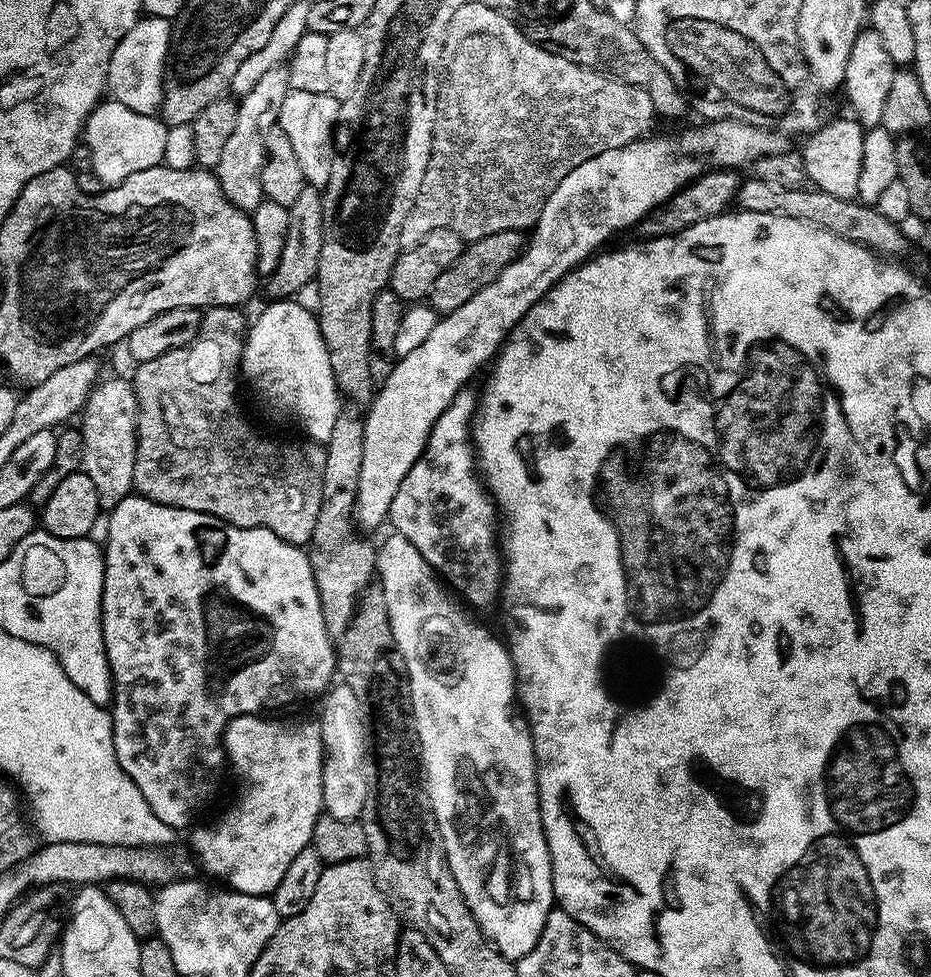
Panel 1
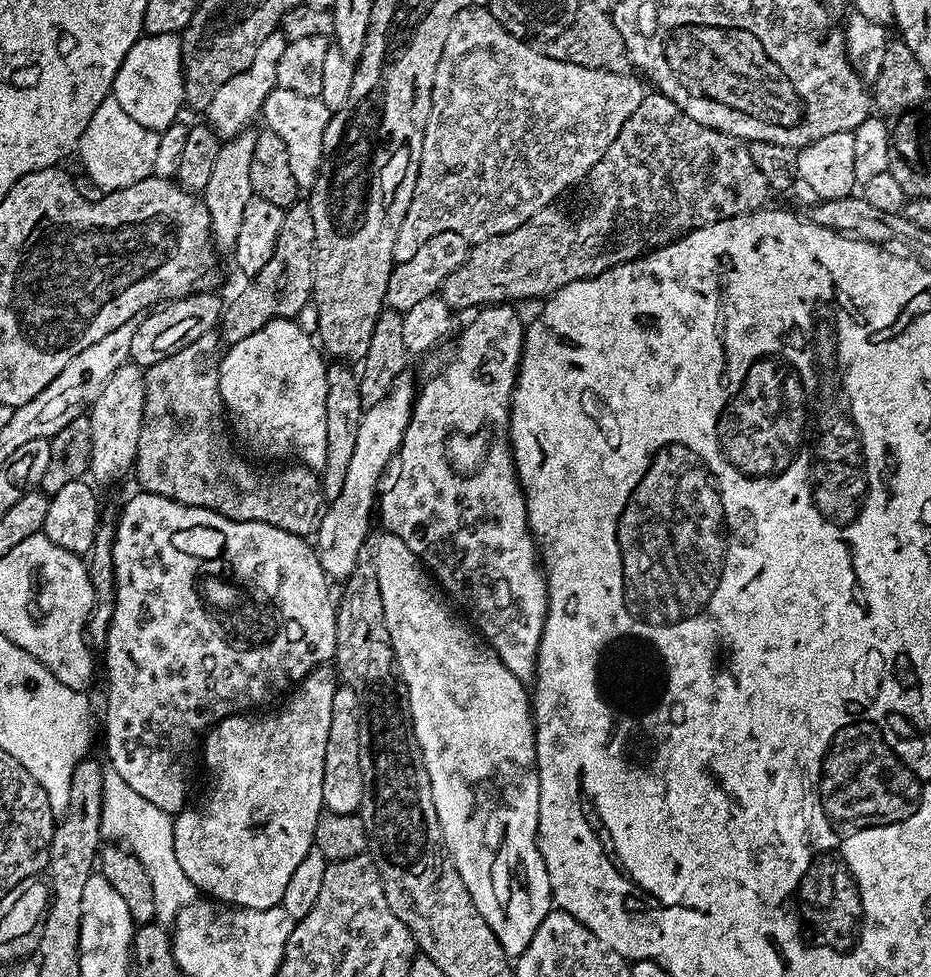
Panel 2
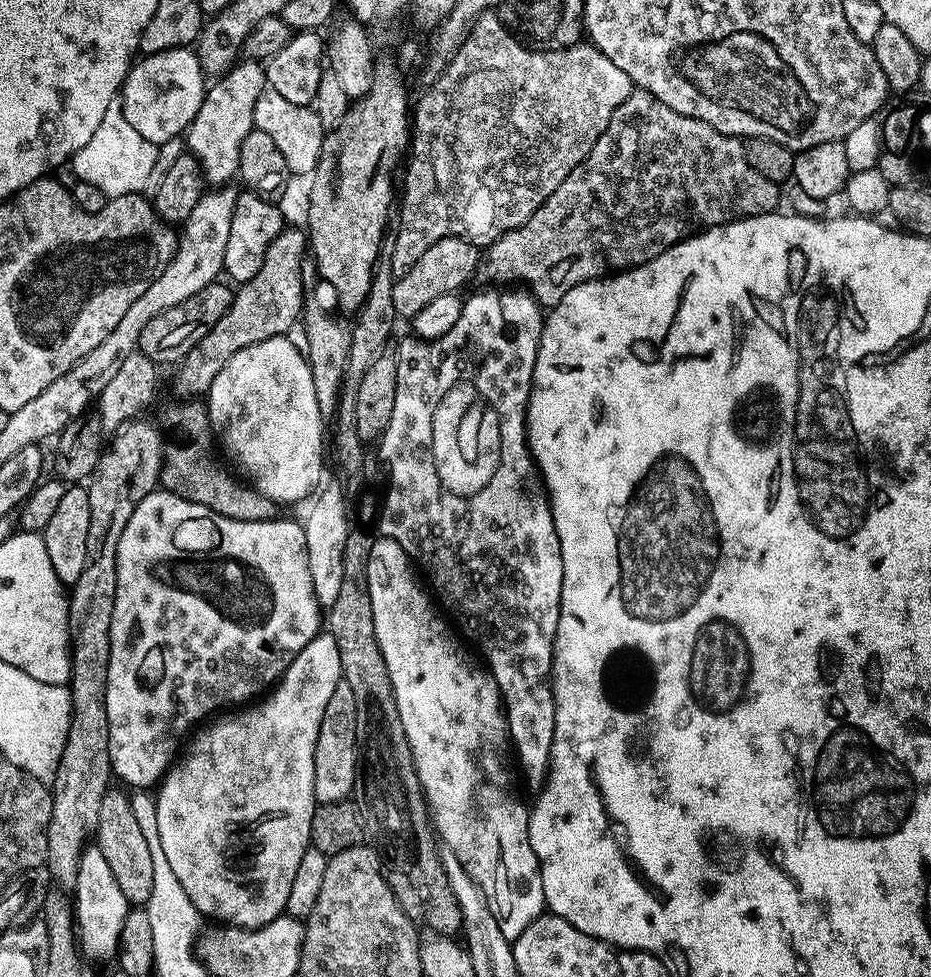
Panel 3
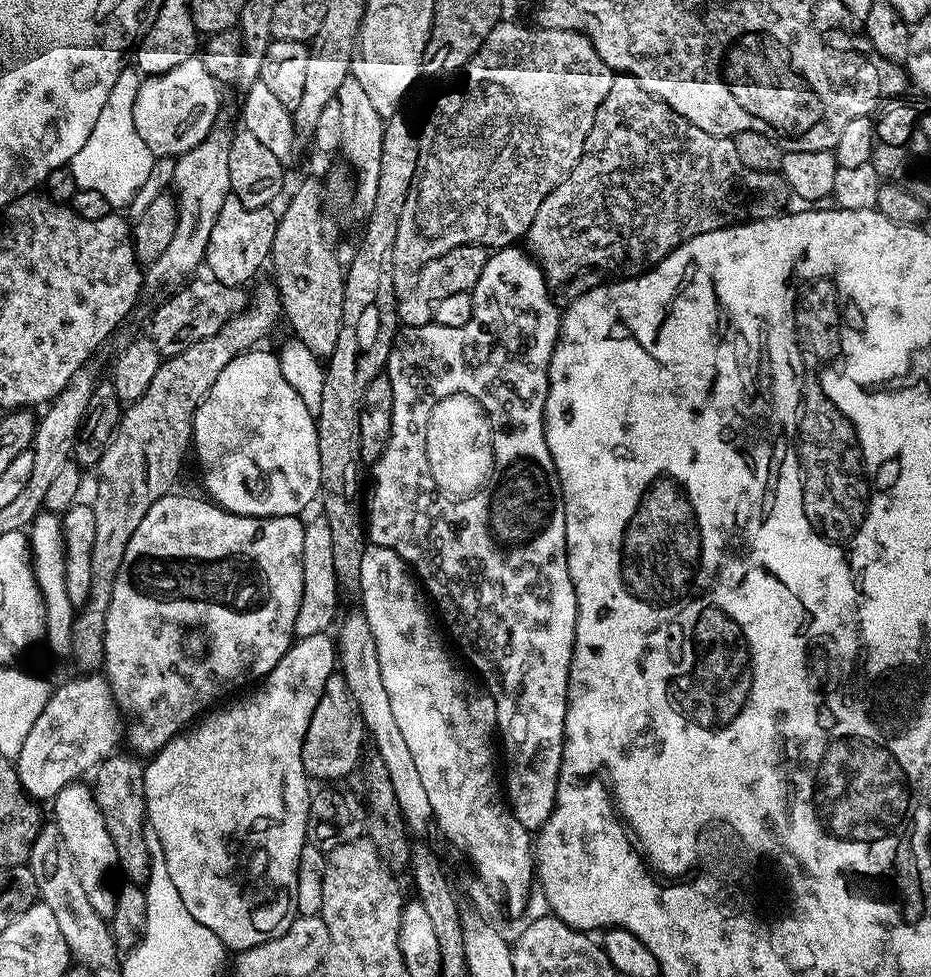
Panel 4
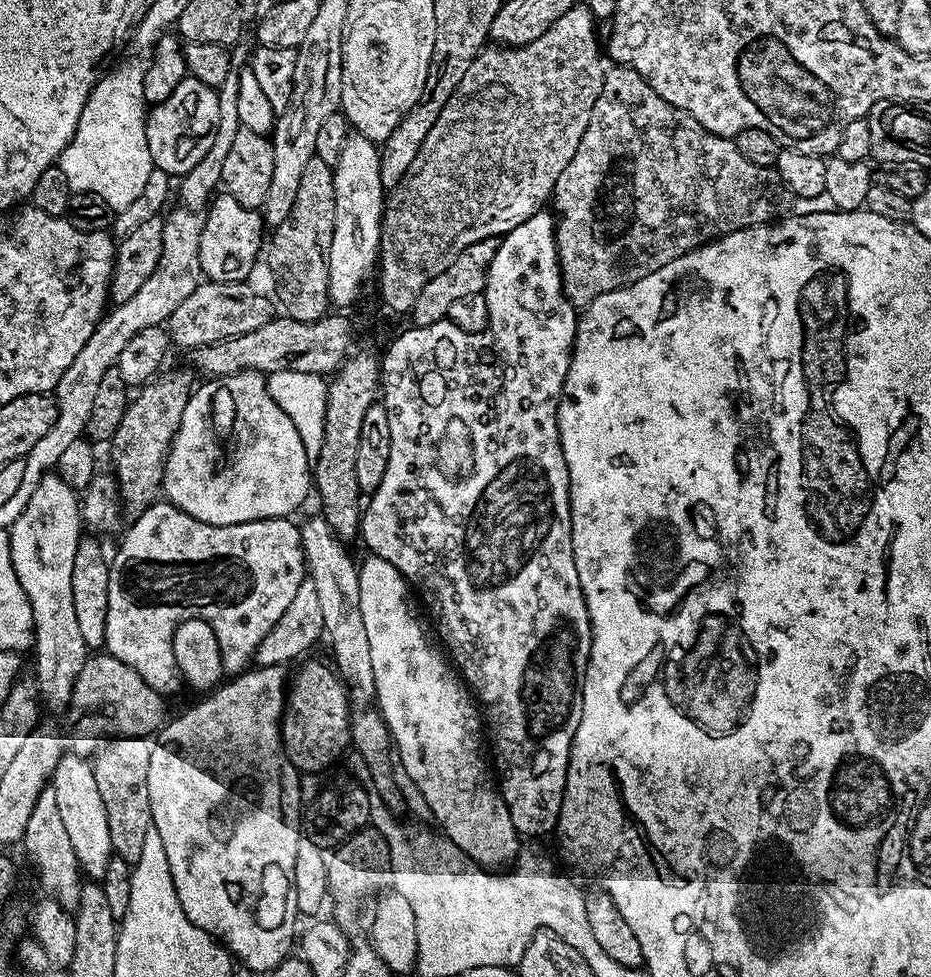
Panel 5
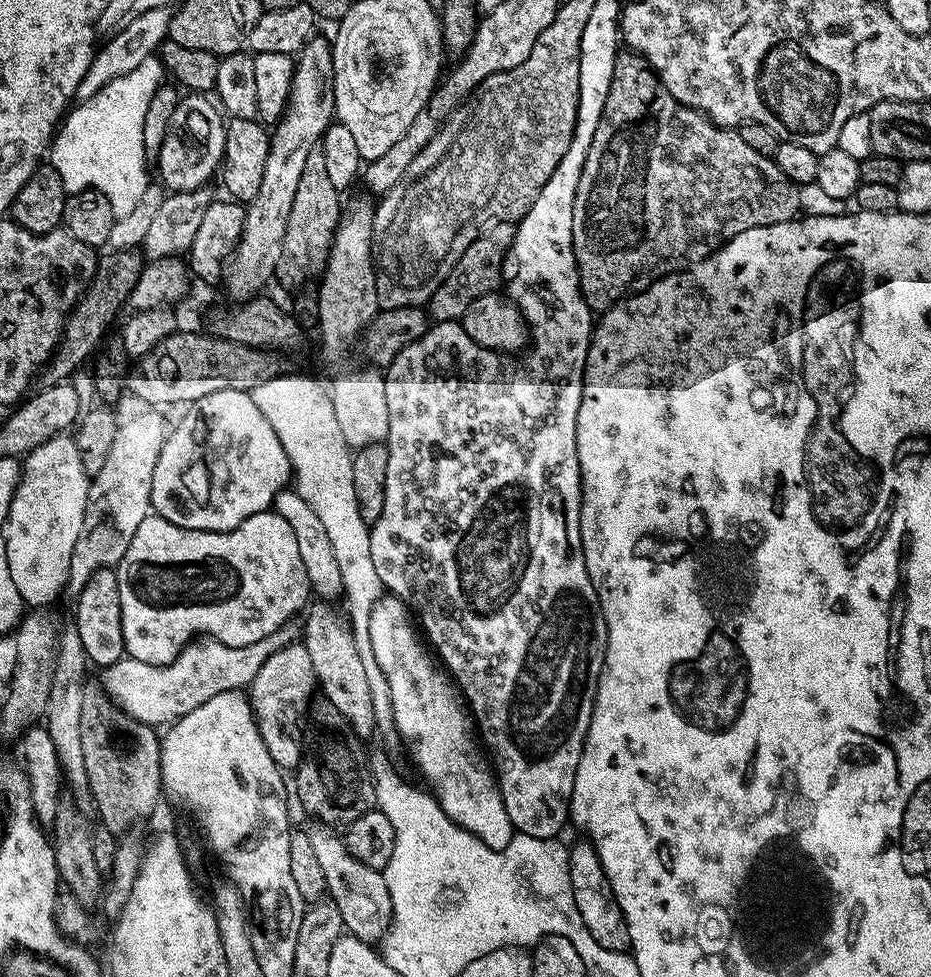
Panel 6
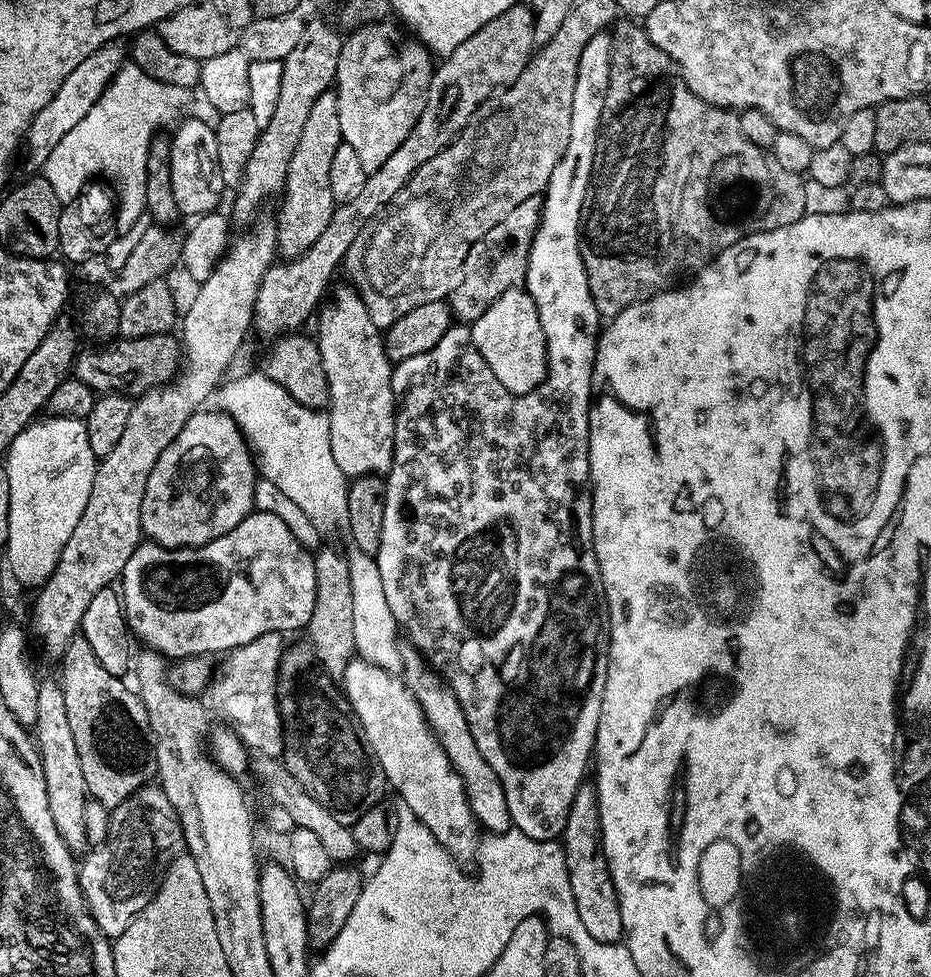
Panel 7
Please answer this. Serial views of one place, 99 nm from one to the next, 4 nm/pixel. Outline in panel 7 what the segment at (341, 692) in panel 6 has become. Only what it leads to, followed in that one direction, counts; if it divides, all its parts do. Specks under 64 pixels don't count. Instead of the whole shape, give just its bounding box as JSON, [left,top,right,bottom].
[306,547,356,674]

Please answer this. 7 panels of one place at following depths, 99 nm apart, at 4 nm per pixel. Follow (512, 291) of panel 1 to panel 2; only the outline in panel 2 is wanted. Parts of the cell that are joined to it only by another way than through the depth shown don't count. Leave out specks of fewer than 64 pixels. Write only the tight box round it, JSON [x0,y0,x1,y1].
[314,378,416,581]

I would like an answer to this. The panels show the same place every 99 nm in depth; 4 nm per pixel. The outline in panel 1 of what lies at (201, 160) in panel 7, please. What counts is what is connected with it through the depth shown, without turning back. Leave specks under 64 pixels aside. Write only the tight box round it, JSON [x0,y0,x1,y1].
[106,15,172,116]

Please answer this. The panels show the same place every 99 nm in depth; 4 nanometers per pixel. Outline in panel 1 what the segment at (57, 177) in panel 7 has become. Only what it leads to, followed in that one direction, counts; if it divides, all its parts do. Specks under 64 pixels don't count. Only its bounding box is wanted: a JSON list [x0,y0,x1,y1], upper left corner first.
[82,99,169,186]

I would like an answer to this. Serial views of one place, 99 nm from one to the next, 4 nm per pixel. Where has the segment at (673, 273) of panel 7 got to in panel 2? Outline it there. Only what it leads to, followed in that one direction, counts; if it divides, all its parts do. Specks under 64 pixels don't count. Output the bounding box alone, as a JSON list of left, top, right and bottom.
[438,90,770,314]

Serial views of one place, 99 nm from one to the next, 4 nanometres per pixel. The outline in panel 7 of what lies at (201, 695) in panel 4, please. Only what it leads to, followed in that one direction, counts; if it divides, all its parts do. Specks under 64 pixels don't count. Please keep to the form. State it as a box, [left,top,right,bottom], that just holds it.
[122,510,316,662]

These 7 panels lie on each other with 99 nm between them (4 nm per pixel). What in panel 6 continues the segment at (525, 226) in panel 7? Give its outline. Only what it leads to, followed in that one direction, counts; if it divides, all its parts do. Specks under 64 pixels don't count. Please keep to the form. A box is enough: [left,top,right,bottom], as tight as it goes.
[426,223,516,321]

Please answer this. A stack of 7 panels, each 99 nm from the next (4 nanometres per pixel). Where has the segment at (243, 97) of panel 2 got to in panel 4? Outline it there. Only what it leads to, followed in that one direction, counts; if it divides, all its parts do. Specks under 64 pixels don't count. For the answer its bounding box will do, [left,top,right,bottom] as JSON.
[146,126,232,285]

